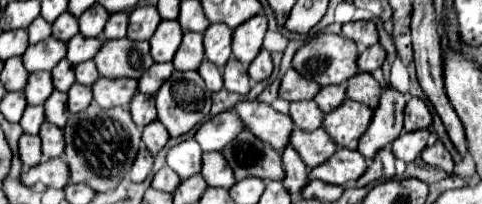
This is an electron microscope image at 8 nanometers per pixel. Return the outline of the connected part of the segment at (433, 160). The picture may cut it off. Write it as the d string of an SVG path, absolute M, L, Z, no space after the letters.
M437 141L433 147L422 151L420 157L430 166L439 167L439 169L443 169L447 173L453 173L453 165L455 165L453 157L451 157L451 153L447 151L441 141Z

